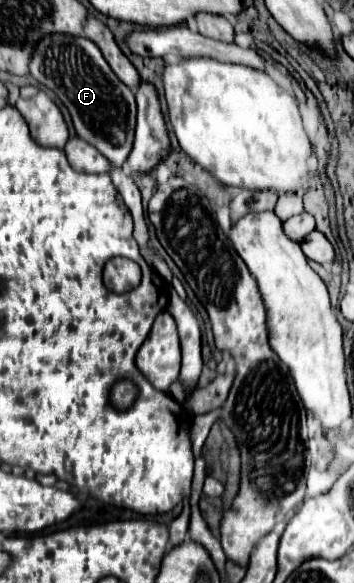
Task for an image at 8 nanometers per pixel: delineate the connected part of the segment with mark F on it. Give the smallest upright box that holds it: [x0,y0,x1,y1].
[29,35,135,167]

